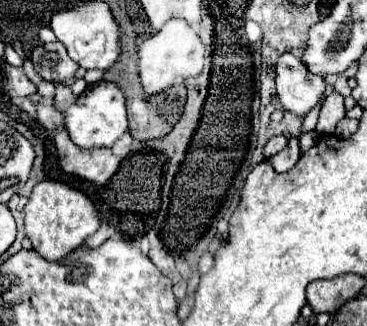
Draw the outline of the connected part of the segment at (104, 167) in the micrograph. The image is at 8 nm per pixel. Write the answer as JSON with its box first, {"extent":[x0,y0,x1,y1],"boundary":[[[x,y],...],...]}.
{"extent":[55,128,119,184],"boundary":[[[61,128],[55,136],[55,146],[59,152],[59,166],[77,178],[89,180],[93,184],[107,184],[109,178],[119,168],[119,158],[109,148],[95,148],[95,150],[81,150],[77,148],[65,128]]]}

